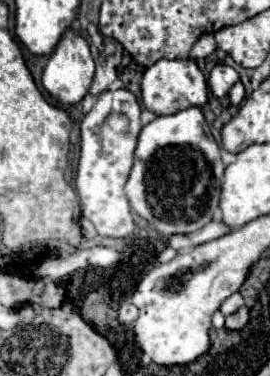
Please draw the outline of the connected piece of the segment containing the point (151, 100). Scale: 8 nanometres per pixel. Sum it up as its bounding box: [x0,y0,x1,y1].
[142,59,208,115]

